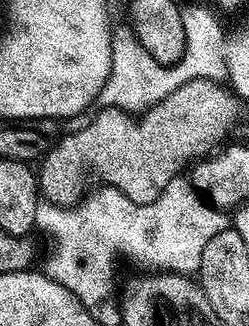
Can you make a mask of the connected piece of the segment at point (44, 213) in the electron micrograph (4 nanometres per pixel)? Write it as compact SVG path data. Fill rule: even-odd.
M176 177L173 181L169 181L169 185L161 193L161 197L157 197L157 201L152 203L134 203L129 201L129 197L124 195L111 195L111 187L98 188L93 191L88 199L82 203L79 203L76 207L63 208L55 207L51 203L41 201L37 207L37 212L34 213L34 228L37 231L45 233L49 240L51 240L51 247L45 257L45 261L41 264L41 269L44 274L49 276L53 281L57 281L57 285L65 285L65 289L69 289L69 293L73 293L73 297L77 297L77 301L81 301L86 305L88 309L96 309L111 295L111 285L115 281L115 267L112 264L115 259L115 254L128 255L129 258L135 262L140 263L140 268L143 269L158 269L159 271L174 271L176 275L191 275L198 272L201 265L201 252L205 250L205 245L209 245L209 241L212 237L217 237L217 233L228 230L229 223L223 220L224 212L220 208L212 207L195 187L192 186L190 178Z

